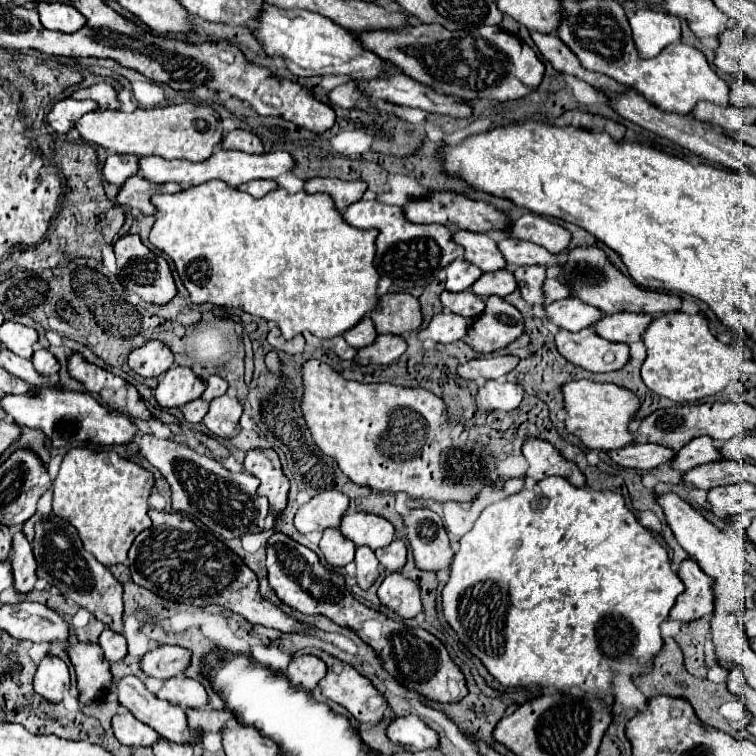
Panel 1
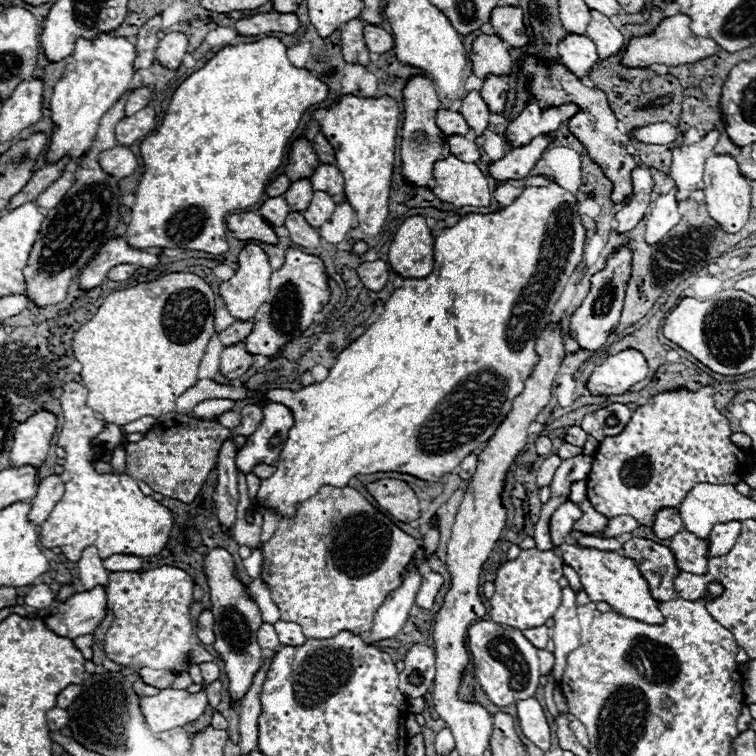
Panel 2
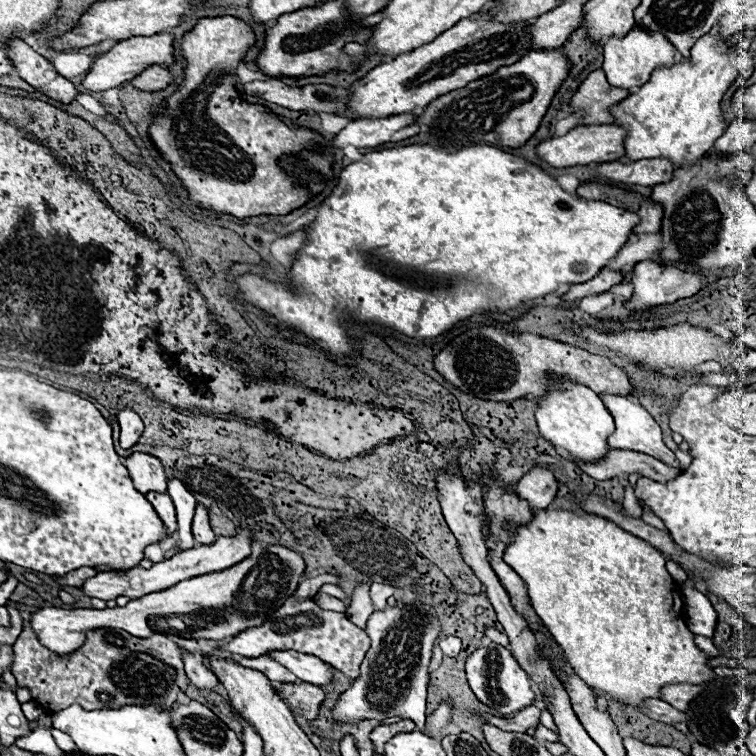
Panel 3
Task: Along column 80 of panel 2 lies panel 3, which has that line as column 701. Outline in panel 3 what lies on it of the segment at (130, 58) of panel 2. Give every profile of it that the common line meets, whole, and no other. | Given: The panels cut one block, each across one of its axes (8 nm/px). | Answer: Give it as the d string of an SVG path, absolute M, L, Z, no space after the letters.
M718 28L708 36L702 36L694 44L690 58L656 68L652 78L640 86L638 92L612 108L616 124L628 130L626 156L622 160L636 162L642 158L668 158L678 168L694 164L726 130L722 96L742 72L752 70L754 54L718 36Z

